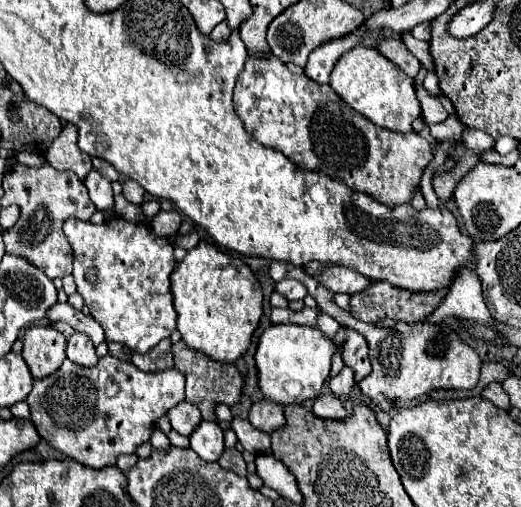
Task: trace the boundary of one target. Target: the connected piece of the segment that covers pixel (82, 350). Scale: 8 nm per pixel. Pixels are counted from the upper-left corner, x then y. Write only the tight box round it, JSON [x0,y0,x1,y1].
[67,333,99,367]

